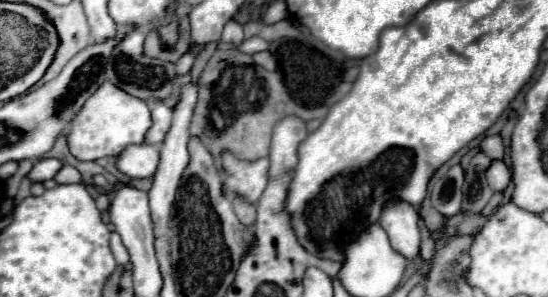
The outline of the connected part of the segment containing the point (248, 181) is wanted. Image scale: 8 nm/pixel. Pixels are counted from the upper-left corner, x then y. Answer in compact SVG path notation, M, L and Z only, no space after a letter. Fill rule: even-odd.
M223 155L223 167L227 171L225 191L243 195L247 201L257 201L267 187L269 159L257 159L253 163L243 163L233 155Z

